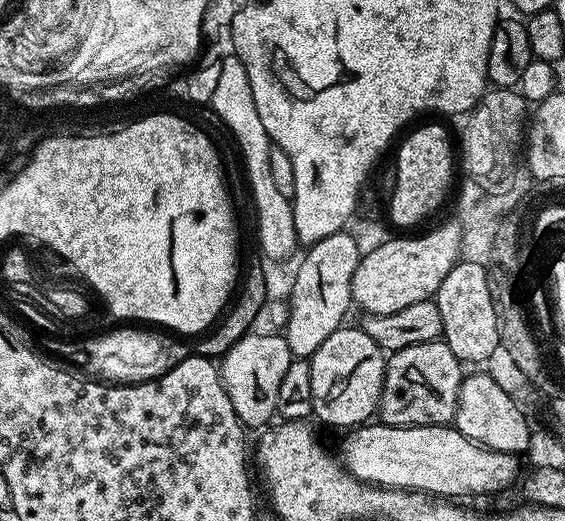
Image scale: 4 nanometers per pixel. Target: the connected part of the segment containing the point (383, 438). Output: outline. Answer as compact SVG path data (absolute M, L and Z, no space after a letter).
M369 422L351 429L345 436L348 437L338 451L345 470L363 484L374 484L378 488L403 488L406 492L426 492L437 498L464 498L460 496L467 492L477 492L480 496L500 492L521 479L521 457L517 453L483 448L447 424L399 428Z

